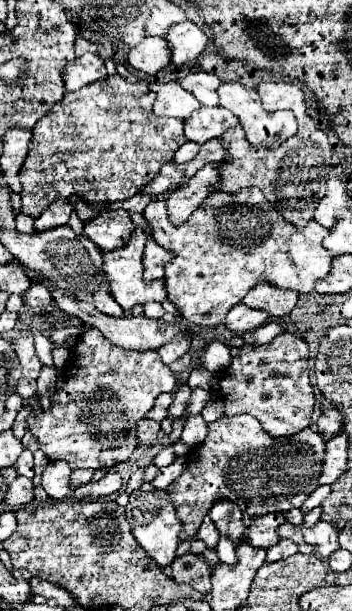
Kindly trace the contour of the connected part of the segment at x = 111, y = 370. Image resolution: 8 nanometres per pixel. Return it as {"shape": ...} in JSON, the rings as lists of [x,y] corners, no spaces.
{"shape":[[[90,329],[80,335],[62,373],[66,373],[66,387],[54,391],[54,397],[50,399],[52,403],[50,411],[44,411],[38,417],[34,415],[28,417],[28,429],[38,439],[40,451],[44,451],[44,455],[50,461],[62,459],[72,469],[78,467],[102,469],[126,461],[136,449],[136,437],[134,437],[136,421],[142,419],[152,409],[154,399],[160,393],[174,393],[178,389],[176,373],[162,363],[158,351],[130,351],[116,347],[98,329]]]}

